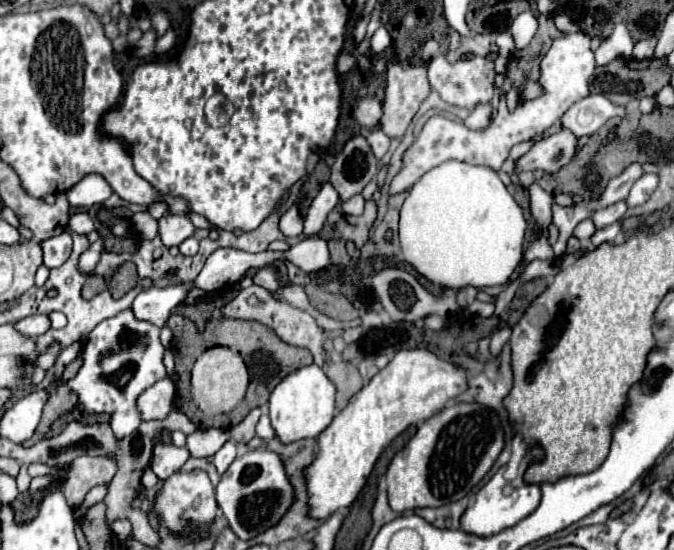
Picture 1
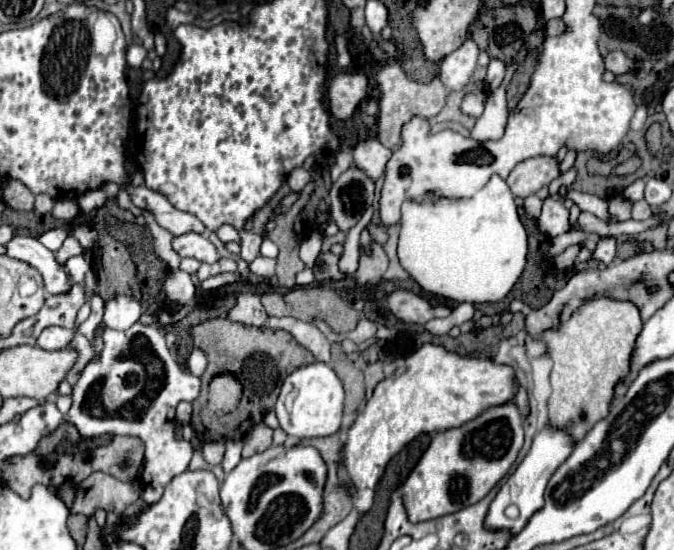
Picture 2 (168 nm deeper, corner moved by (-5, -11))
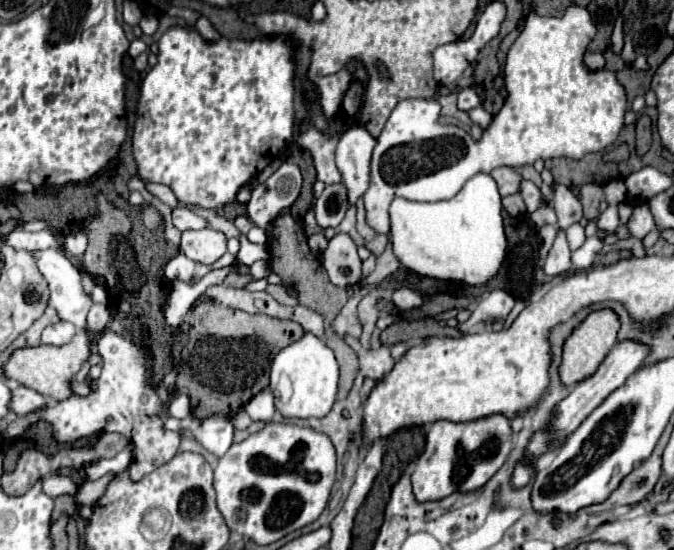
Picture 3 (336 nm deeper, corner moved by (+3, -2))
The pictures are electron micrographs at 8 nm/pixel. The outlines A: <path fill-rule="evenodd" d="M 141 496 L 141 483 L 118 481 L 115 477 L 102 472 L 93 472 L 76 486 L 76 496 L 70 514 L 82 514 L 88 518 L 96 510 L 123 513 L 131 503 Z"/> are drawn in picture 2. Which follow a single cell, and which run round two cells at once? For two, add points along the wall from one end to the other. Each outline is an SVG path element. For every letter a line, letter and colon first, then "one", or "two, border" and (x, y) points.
A: one

